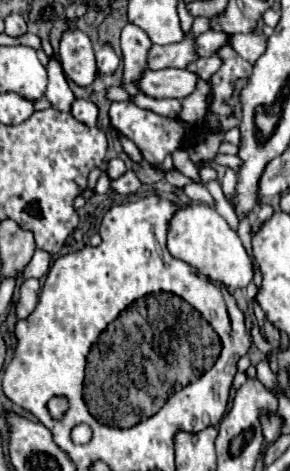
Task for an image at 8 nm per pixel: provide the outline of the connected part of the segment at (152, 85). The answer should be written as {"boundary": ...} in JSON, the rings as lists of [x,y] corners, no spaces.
{"boundary":[[[164,68],[144,70],[136,82],[138,90],[150,98],[186,98],[196,88],[196,74],[190,70]]]}

